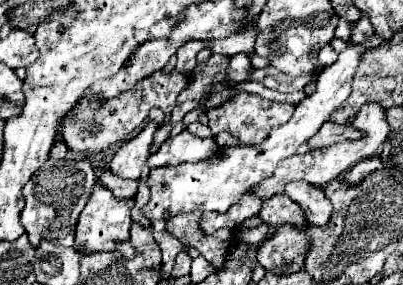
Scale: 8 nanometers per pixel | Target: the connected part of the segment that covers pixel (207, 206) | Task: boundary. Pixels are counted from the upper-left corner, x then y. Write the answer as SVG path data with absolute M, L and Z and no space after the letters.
M374 32L374 36L370 36L364 44L350 42L348 48L340 52L338 60L320 72L316 82L316 92L304 98L296 106L294 116L284 126L274 128L262 144L224 148L224 152L218 152L212 158L200 160L196 164L186 162L176 168L152 168L146 180L150 188L150 200L146 206L142 206L144 216L148 220L158 220L158 218L168 220L172 216L188 214L194 210L226 212L238 200L238 196L242 196L246 190L252 190L260 180L270 178L278 162L284 158L290 158L296 152L296 148L302 146L310 136L314 136L318 128L330 118L330 114L348 100L352 92L352 78L360 64L362 54L370 48L378 48L382 42L384 38L378 32Z

